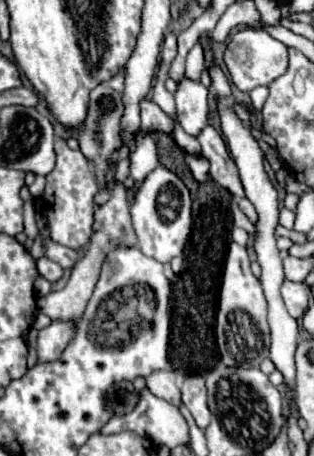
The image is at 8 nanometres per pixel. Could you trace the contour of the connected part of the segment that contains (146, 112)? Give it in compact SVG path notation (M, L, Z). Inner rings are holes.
M150 99L140 101L140 117L142 117L142 131L164 131L172 133L172 119Z

